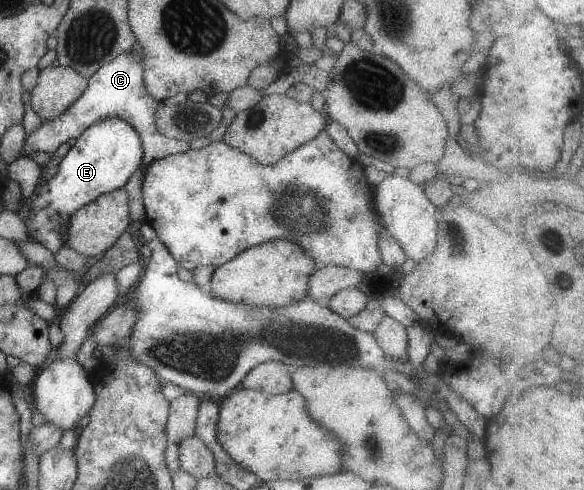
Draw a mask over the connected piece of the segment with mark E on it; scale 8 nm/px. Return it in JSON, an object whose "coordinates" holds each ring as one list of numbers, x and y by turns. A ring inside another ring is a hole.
{"coordinates":[[107,117,99,122,94,122,75,139,75,144,69,147,67,154,59,157,57,168,50,178,41,179,25,203,19,201,20,208,16,214,24,222,33,240,54,255,63,246,60,234,66,230,71,214,90,200,97,198,101,193,123,187,129,180,129,176,139,168,144,152,145,148,141,144,137,131,122,118]]}

